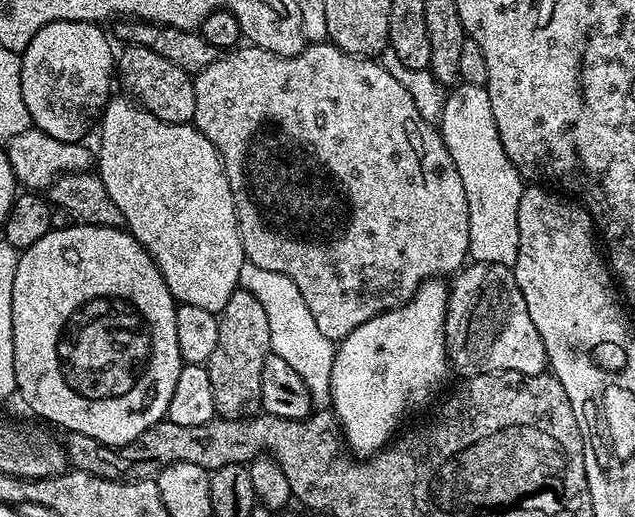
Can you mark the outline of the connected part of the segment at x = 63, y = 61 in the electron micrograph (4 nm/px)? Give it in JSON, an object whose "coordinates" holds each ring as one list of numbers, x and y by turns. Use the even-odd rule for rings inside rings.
{"coordinates":[[55,21,43,25,39,29,39,33,35,33,35,37,31,37,31,41,27,45,27,49,20,52,21,56,21,88,23,89,23,105,27,105,27,113,29,114,29,122,36,130,47,133,51,137,55,137,55,141,67,141,68,143,80,143,86,137,89,126,94,126,95,120,100,116,108,105,111,92,109,86,115,83,115,51,113,55,113,47,109,44,109,39,105,36,104,26,96,23,84,23,83,21]]}

